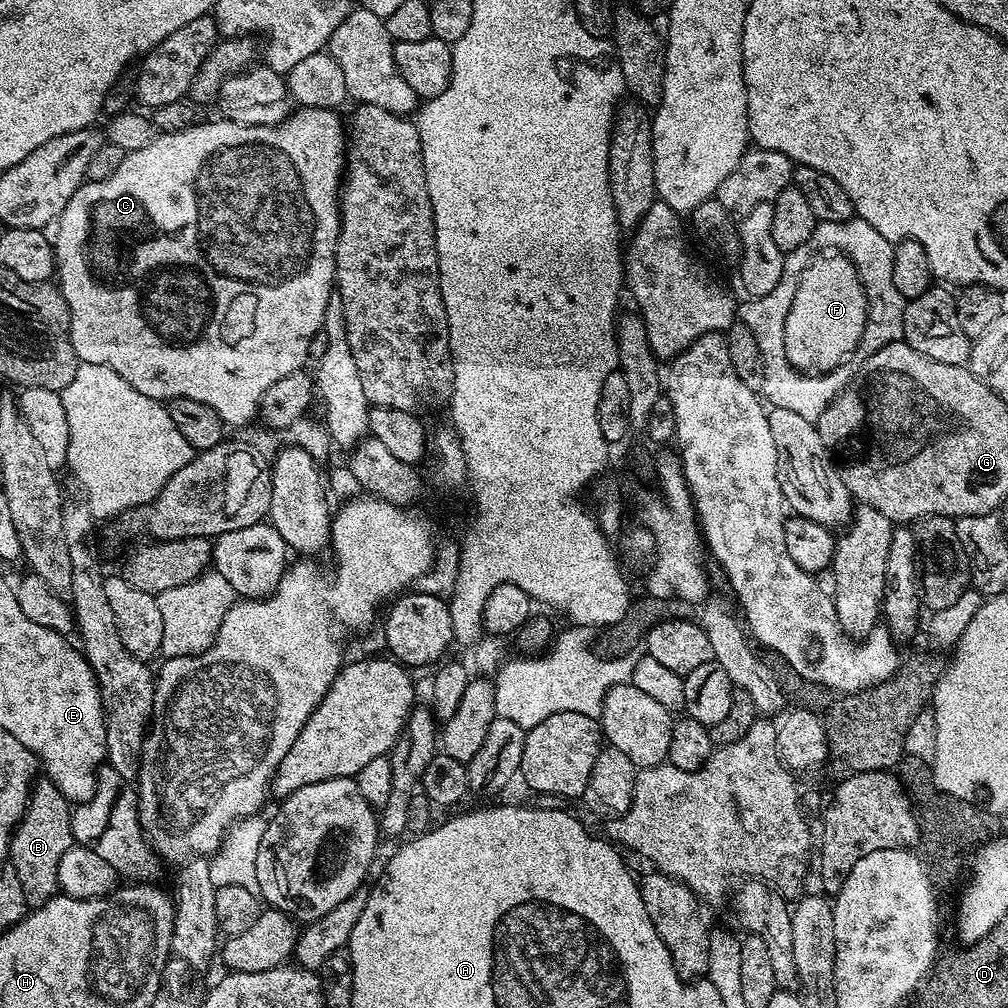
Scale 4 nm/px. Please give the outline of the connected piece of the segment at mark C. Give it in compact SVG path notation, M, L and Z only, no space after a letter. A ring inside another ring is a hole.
M301 107L296 111L293 111L288 119L281 124L241 124L235 118L219 118L220 120L208 120L205 124L196 122L177 132L160 132L149 144L142 146L142 150L134 150L125 154L122 158L122 166L118 166L118 170L114 170L114 174L101 180L88 180L81 184L77 192L67 202L65 209L62 210L54 228L56 229L54 251L56 253L58 287L60 293L66 298L68 309L72 315L72 345L76 351L77 361L85 364L110 366L110 370L114 370L119 376L126 378L126 382L130 382L136 390L146 394L146 398L154 398L161 402L167 402L174 398L194 398L195 401L200 401L213 408L225 425L248 424L255 416L257 419L266 390L270 390L270 386L274 386L274 382L278 382L278 378L286 378L291 372L301 371L305 367L304 359L308 356L308 347L311 346L312 339L315 336L317 339L318 333L323 329L326 302L330 302L336 283L336 239L340 233L340 201L338 197L342 191L342 177L346 171L346 124L345 121L344 124L340 121L339 111L331 108Z

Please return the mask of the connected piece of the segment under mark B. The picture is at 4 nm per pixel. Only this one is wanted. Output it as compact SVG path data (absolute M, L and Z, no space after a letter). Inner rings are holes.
M40 778L32 785L32 795L28 797L28 809L16 825L12 834L10 860L18 878L22 878L29 909L40 908L59 893L58 862L62 854L74 846L72 840L72 812L70 801L54 786L51 780Z

